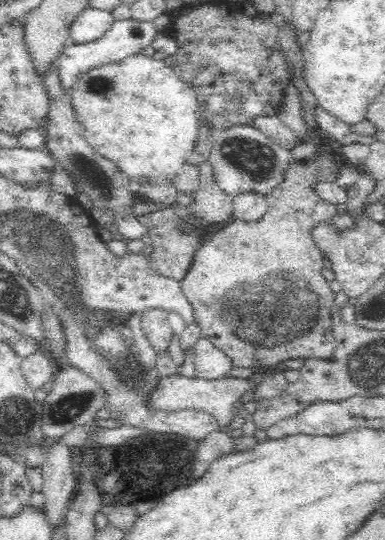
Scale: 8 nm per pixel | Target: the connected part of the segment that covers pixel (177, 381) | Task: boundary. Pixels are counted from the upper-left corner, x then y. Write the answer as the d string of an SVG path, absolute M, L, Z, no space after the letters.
M180 375L162 376L157 390L151 394L149 405L159 409L199 409L211 414L223 429L230 420L235 402L249 390L255 390L257 384L246 378L225 377L221 379L188 378Z

